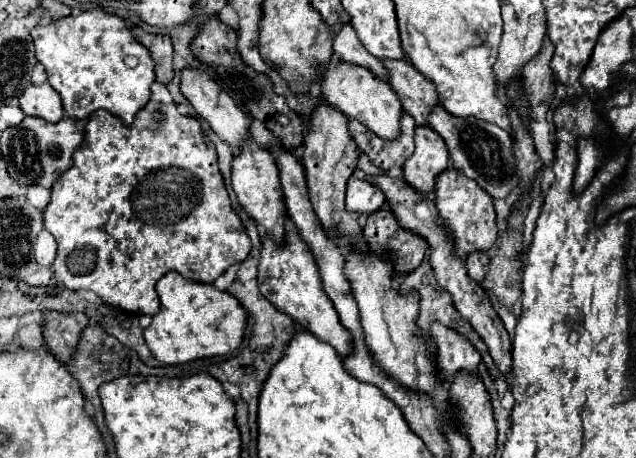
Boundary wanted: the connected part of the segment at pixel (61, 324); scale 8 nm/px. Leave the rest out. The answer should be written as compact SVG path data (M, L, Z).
M52 312L52 318L44 322L44 340L52 354L68 364L76 352L82 330L90 324L86 314L58 314Z

